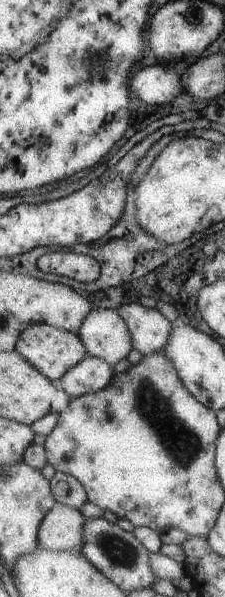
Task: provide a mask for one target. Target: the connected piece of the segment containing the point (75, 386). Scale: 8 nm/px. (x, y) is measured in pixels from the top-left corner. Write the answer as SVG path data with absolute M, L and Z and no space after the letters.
M86 355L76 365L67 369L58 379L58 385L70 398L92 393L106 387L115 374L113 366L103 359Z

